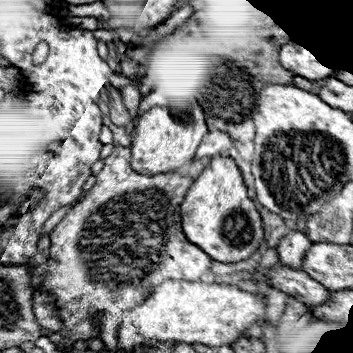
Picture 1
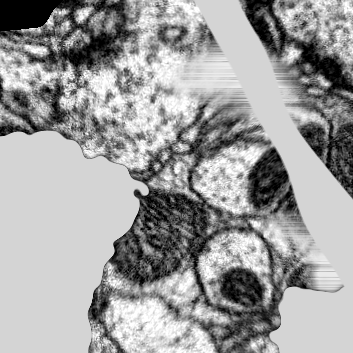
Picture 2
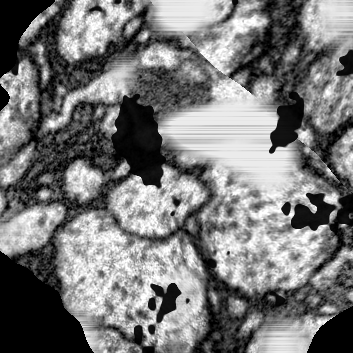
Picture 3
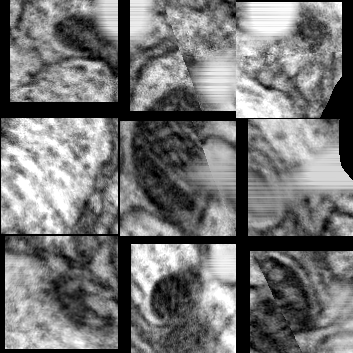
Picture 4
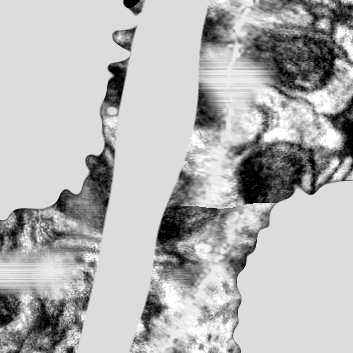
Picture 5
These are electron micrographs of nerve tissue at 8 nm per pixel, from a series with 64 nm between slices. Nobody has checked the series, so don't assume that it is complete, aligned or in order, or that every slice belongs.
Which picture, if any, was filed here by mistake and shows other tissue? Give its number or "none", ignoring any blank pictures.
3

